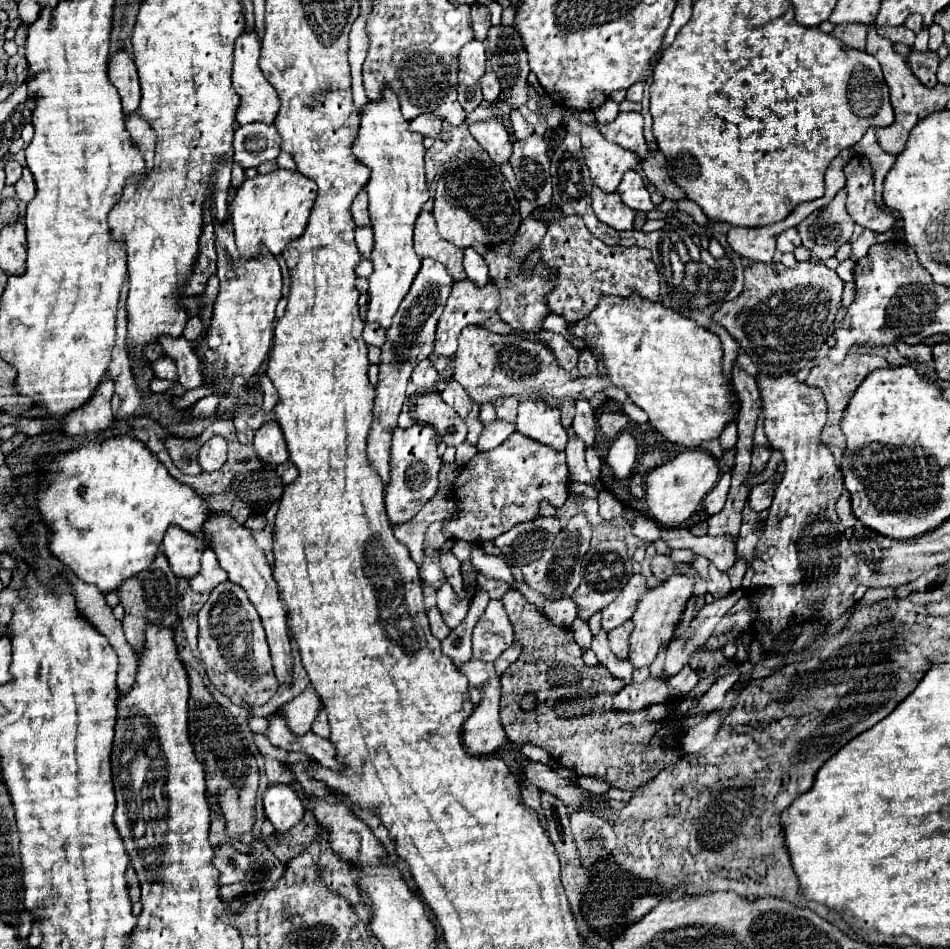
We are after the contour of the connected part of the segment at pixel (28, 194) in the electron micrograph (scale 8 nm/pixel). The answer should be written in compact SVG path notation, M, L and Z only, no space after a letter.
M25 166L21 178L15 182L15 190L17 190L17 198L23 202L29 202L35 196L35 180L31 176L31 170Z

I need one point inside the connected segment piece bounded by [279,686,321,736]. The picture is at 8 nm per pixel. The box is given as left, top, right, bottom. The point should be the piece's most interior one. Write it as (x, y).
(299, 713)

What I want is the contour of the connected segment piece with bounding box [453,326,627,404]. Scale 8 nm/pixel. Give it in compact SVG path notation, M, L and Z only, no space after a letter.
M467 326L459 334L459 348L455 354L455 380L467 390L475 404L495 402L501 396L519 396L519 400L561 400L561 398L591 398L595 392L603 390L611 400L625 402L625 392L611 386L607 374L601 376L593 372L591 376L569 378L565 370L559 368L551 350L539 342L519 338L515 334L495 334L481 326Z

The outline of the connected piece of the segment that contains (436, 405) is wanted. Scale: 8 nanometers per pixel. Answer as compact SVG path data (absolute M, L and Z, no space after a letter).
M435 390L417 398L415 418L427 426L433 426L433 430L447 446L459 446L467 438L467 426L457 416L457 412L441 400L439 392Z

